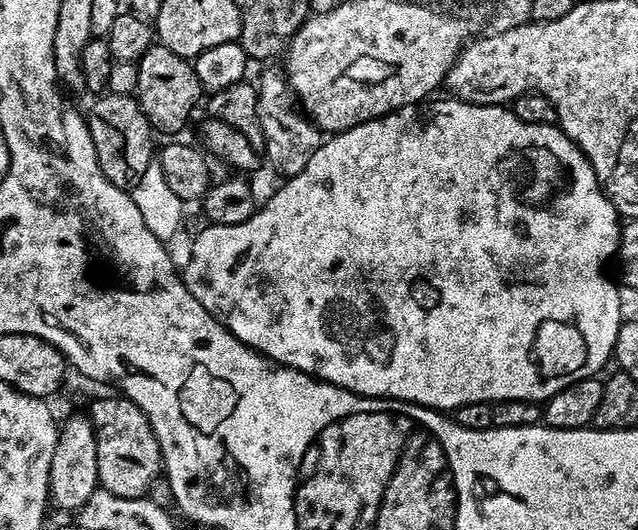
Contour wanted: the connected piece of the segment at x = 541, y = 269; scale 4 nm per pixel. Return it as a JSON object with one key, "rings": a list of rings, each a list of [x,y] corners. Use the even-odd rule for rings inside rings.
{"rings":[[[447,98],[448,100],[429,99],[417,105],[407,104],[399,108],[397,112],[387,112],[385,116],[379,116],[377,120],[371,120],[365,124],[354,126],[345,132],[335,133],[331,138],[325,139],[318,150],[306,162],[306,170],[302,170],[296,176],[287,177],[284,185],[269,198],[261,203],[256,212],[246,222],[238,222],[238,226],[226,226],[225,224],[208,224],[196,236],[192,244],[192,253],[188,256],[188,265],[183,265],[182,279],[184,285],[206,306],[208,313],[234,338],[238,338],[243,344],[248,344],[254,351],[262,353],[276,364],[284,364],[287,368],[296,368],[307,376],[315,376],[318,380],[324,380],[328,384],[337,384],[339,388],[345,388],[348,392],[354,392],[358,396],[370,396],[385,400],[404,400],[407,404],[420,404],[424,408],[437,410],[455,410],[458,406],[466,406],[470,402],[495,402],[498,400],[530,400],[543,402],[558,390],[570,386],[574,382],[584,380],[588,376],[596,376],[599,368],[604,363],[613,359],[612,351],[614,342],[618,338],[618,330],[622,323],[620,316],[620,292],[616,284],[604,273],[604,263],[615,257],[620,251],[620,233],[622,220],[616,207],[604,196],[600,189],[598,178],[590,166],[590,162],[582,154],[582,150],[574,143],[566,133],[556,124],[531,124],[522,122],[512,112],[511,107],[499,104],[467,104],[464,100]]]}

